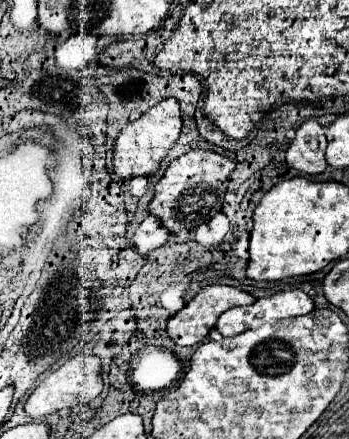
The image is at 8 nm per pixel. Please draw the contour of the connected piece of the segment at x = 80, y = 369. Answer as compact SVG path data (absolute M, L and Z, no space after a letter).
M77 354L71 360L67 360L61 368L47 374L47 378L27 398L25 412L31 418L41 420L61 408L75 408L79 404L89 404L91 400L95 400L101 394L101 390L103 390L103 378L101 378L99 358L91 356L91 354Z

